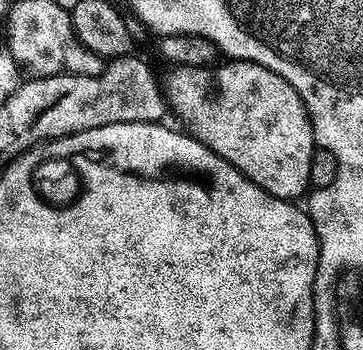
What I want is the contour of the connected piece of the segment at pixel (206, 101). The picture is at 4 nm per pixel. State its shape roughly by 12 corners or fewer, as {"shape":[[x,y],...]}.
{"shape":[[260,63],[175,65],[181,128],[264,191],[311,188],[296,87]]}

